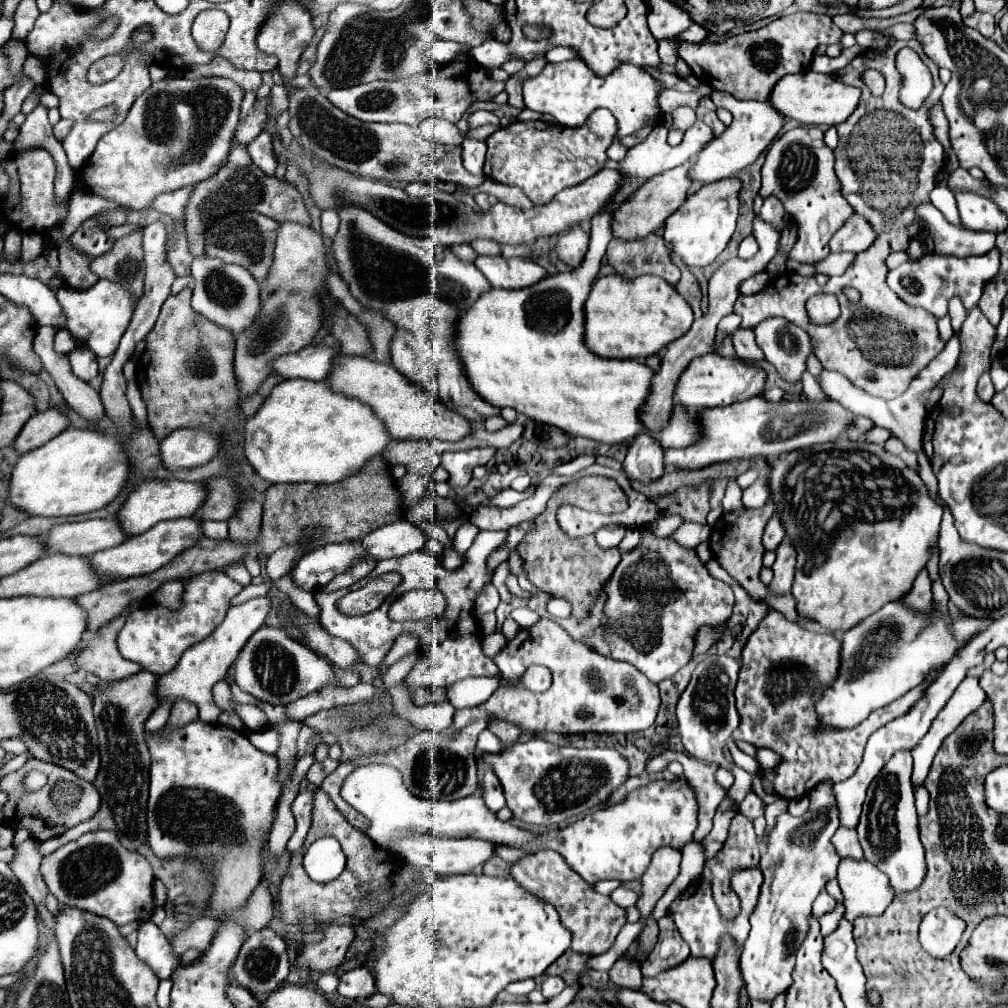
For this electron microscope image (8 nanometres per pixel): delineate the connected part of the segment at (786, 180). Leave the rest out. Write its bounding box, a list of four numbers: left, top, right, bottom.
[761,127,855,263]

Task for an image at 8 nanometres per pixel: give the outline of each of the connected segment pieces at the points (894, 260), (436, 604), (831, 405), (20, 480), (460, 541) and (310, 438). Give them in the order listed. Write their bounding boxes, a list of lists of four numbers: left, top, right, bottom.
[[886,251,913,270],[389,591,447,621],[663,397,851,471],[11,429,129,517],[453,521,479,560],[243,381,391,483]]

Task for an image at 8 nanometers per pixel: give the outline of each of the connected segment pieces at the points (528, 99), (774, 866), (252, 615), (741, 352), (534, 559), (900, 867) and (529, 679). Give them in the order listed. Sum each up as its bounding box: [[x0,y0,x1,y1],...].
[[521,57,665,139],[739,785,841,999],[155,597,271,723],[733,329,763,363],[517,501,621,617],[857,751,927,895],[521,665,551,691]]

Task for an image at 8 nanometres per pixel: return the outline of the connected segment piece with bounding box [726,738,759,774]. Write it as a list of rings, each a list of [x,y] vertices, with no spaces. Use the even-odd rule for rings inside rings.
[[[732,738],[727,740],[726,747],[731,753],[733,762],[737,764],[738,767],[741,767],[751,774],[756,774],[759,771],[759,765],[757,761],[738,749]]]

